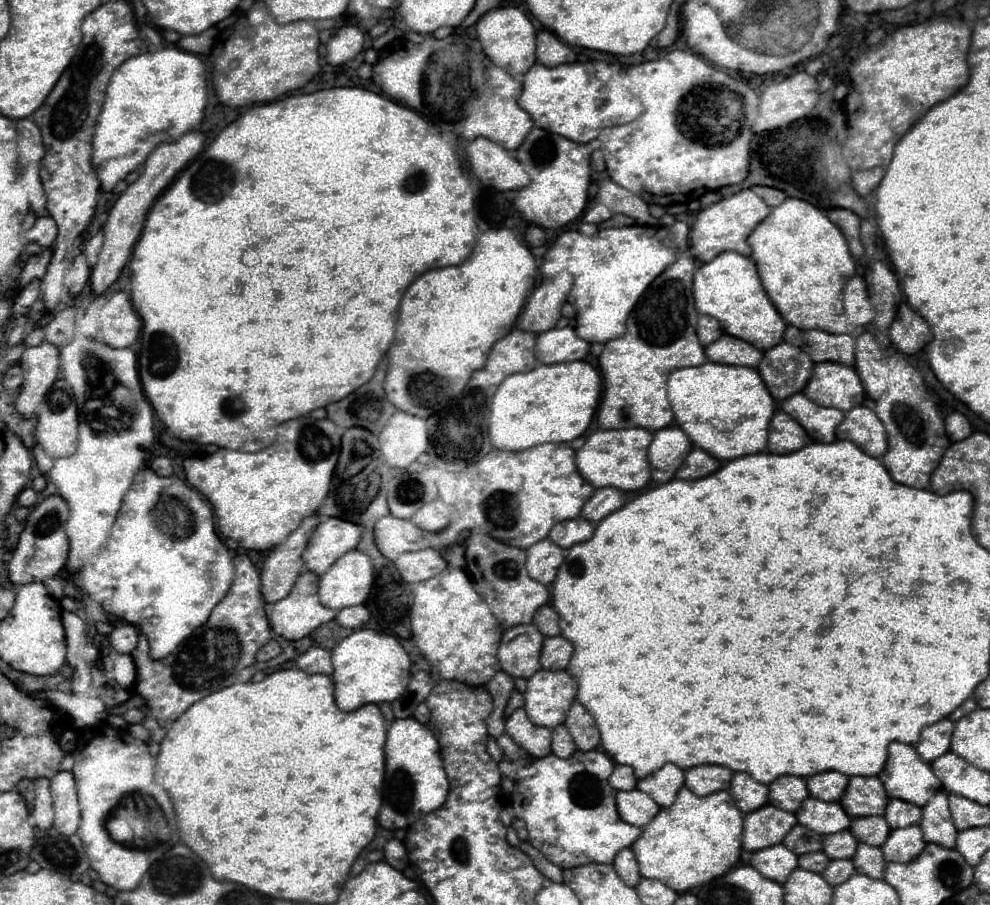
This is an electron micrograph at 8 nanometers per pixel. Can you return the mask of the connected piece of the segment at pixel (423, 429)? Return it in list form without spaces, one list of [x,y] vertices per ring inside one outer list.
[[[396,411],[380,433],[382,457],[392,467],[410,465],[428,447],[426,419],[412,413]]]

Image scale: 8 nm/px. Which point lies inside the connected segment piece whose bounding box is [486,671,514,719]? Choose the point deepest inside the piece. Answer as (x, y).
(500, 686)

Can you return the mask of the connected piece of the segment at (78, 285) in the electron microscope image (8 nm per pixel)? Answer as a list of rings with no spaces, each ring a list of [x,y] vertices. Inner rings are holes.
[[[78,255],[74,265],[68,269],[66,281],[64,281],[70,297],[78,297],[84,291],[84,287],[88,283],[88,275],[90,275],[90,269],[86,265],[86,259],[84,259],[84,255]]]

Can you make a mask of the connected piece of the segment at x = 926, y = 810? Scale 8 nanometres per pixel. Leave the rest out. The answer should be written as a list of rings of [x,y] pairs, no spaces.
[[[944,791],[934,793],[928,805],[922,807],[920,827],[924,833],[924,841],[932,841],[948,849],[954,847],[958,829],[952,823],[952,817],[948,811],[948,795]]]

